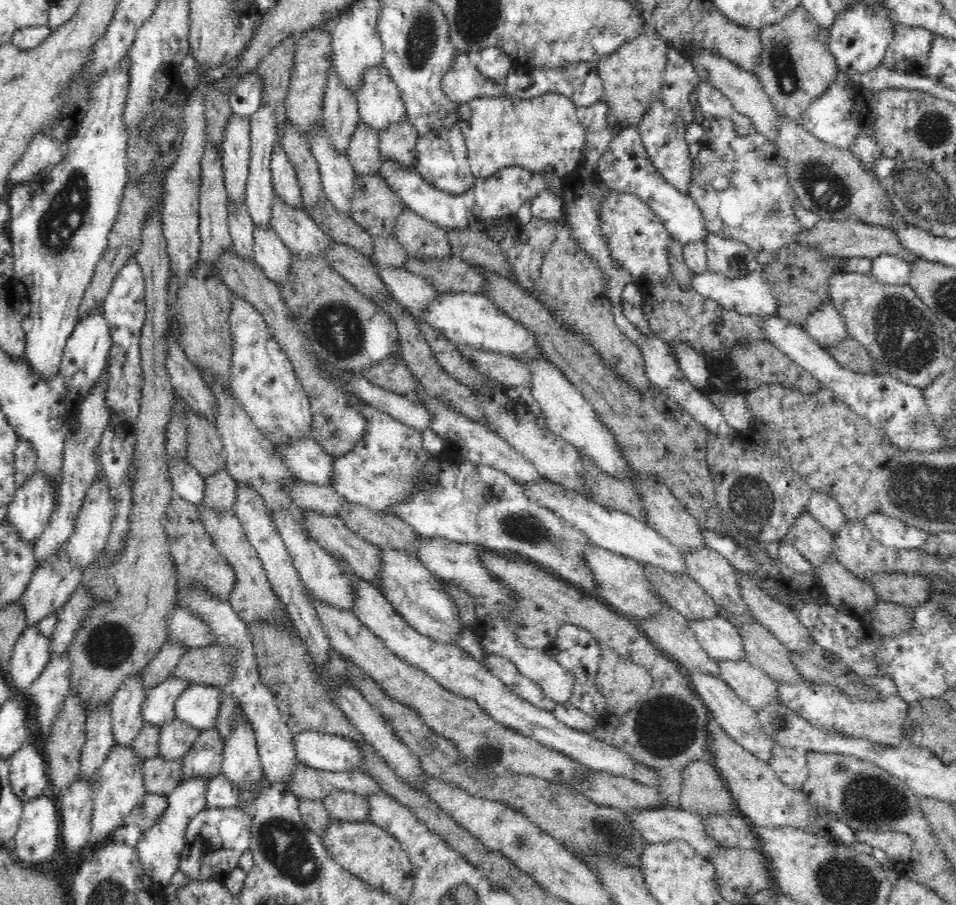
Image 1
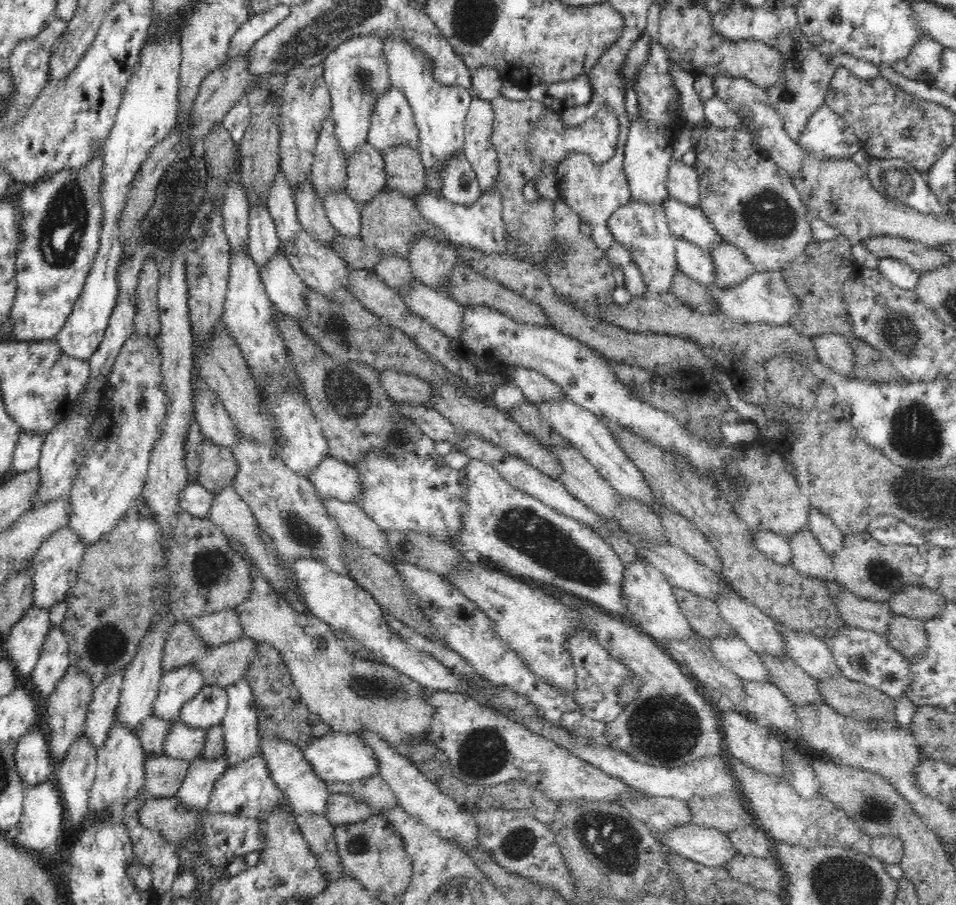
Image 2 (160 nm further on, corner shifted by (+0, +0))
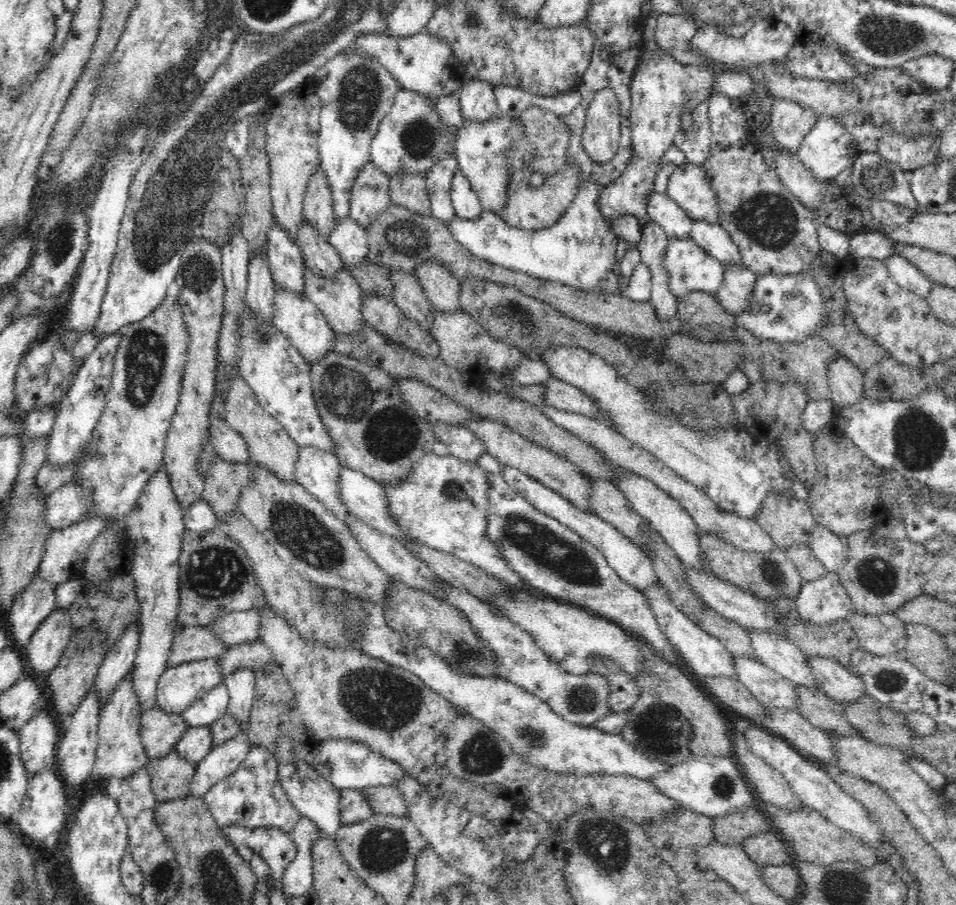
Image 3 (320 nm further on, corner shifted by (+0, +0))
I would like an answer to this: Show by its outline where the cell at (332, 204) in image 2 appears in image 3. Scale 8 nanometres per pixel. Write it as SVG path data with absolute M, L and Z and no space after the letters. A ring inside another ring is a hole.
M350 218L335 222L328 241L340 255L344 269L360 266L368 259L368 230Z

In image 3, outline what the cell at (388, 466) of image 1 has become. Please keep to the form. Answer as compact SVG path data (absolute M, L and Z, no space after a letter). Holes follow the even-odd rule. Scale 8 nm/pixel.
M428 452L412 468L408 478L394 486L384 487L384 491L392 517L408 533L408 537L485 570L509 588L530 590L528 582L510 568L500 553L500 547L492 544L486 535L489 484L488 472L482 467L452 454L438 456Z

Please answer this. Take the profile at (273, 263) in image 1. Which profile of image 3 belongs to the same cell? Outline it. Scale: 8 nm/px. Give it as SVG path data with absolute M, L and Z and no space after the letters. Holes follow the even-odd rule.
M276 289L274 298L273 325L291 342L294 348L298 349L302 358L310 365L320 362L328 352L332 352L334 331L330 328L327 318L318 310L305 293L294 295L288 289Z

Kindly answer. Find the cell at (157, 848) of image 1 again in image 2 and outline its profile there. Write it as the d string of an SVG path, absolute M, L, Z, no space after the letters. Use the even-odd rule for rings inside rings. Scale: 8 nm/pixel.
M226 755L215 759L198 757L191 761L187 776L178 790L176 797L196 812L206 812L214 785L229 768Z

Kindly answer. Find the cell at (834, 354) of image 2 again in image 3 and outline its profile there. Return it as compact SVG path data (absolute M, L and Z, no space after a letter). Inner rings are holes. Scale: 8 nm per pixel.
M842 355L828 364L827 377L832 389L830 399L840 410L853 409L864 398L864 373Z

